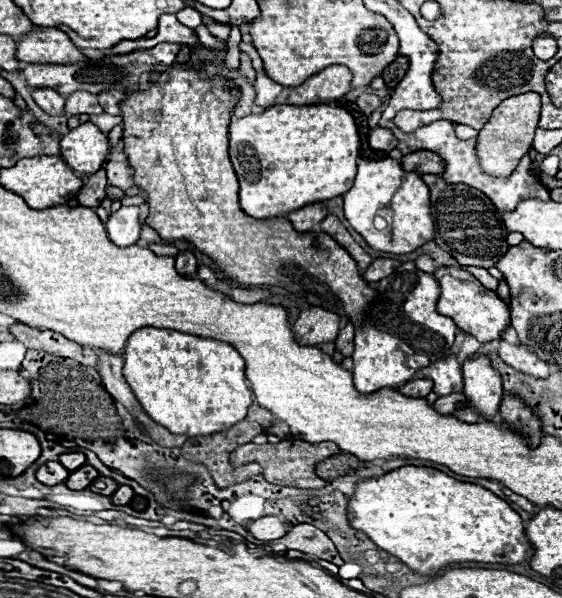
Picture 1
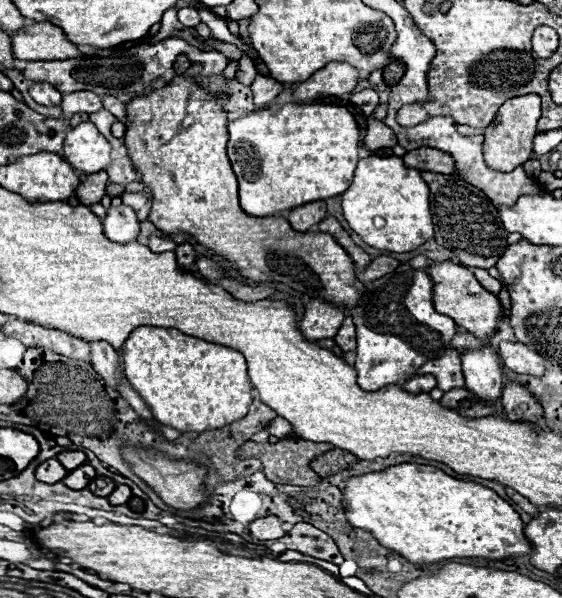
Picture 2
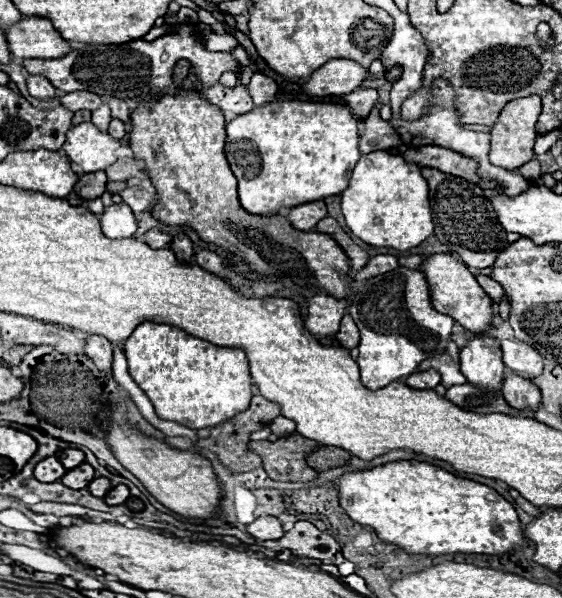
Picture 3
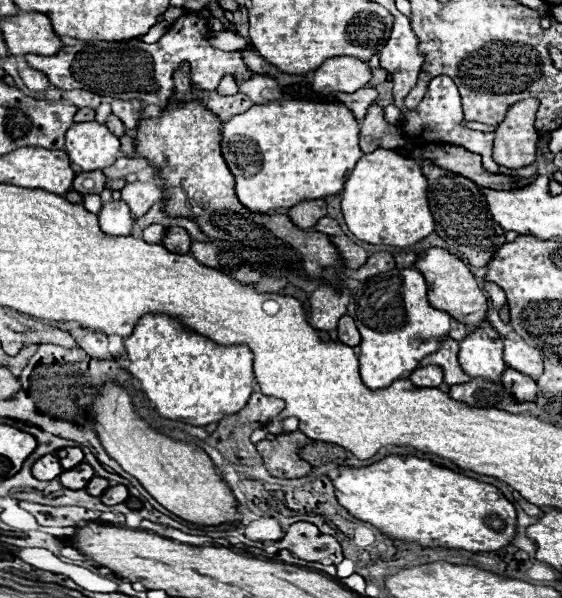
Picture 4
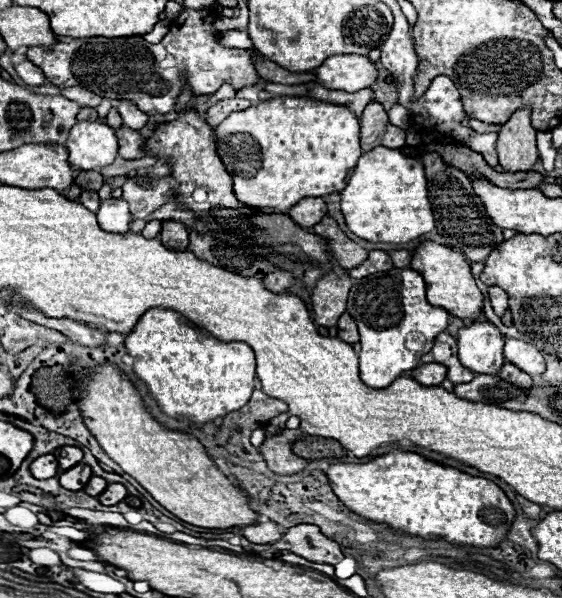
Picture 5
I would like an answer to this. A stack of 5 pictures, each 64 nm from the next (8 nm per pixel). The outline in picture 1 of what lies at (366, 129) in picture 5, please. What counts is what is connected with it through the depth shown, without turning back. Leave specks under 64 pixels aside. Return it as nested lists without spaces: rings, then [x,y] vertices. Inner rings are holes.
[[[376,126],[370,134],[368,134],[368,146],[372,150],[382,150],[382,152],[390,152],[392,148],[396,148],[396,138],[388,128],[380,128]]]

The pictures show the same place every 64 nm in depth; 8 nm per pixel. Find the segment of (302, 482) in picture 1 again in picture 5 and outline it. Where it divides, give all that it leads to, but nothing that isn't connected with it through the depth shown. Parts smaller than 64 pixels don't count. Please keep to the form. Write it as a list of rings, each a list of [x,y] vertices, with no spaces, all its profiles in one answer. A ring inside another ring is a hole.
[[[282,430],[264,440],[260,452],[264,454],[268,468],[276,474],[296,474],[306,468],[306,460],[292,452],[292,442],[298,438],[298,430]]]

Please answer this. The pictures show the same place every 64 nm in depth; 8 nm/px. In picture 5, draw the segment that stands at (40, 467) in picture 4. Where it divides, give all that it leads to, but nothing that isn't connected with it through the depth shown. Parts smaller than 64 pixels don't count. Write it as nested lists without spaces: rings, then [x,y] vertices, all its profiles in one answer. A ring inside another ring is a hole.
[[[44,454],[40,458],[36,458],[30,464],[30,472],[34,478],[44,480],[44,478],[52,478],[58,474],[58,460],[54,458],[54,454]]]

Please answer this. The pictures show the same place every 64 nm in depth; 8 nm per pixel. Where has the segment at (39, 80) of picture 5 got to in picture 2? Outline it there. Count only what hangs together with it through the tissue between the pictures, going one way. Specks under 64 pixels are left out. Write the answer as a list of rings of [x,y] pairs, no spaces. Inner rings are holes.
[[[32,82],[30,96],[44,106],[60,106],[62,94],[48,82]]]

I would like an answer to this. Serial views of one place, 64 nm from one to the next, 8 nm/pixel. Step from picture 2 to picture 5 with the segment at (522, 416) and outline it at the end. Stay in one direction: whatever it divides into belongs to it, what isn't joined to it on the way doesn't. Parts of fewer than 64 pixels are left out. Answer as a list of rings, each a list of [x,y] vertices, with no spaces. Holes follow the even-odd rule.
[[[504,362],[504,366],[500,368],[500,372],[498,372],[504,380],[510,380],[512,384],[516,384],[516,386],[520,386],[520,388],[528,388],[528,386],[532,386],[532,378],[528,376],[528,374],[524,374],[524,372],[520,372],[520,368],[516,368],[514,364],[510,364],[510,362]]]

